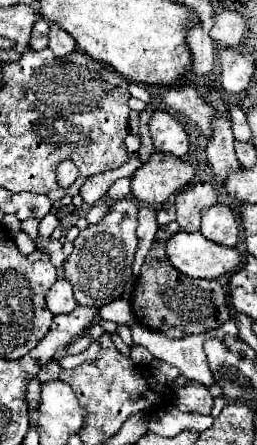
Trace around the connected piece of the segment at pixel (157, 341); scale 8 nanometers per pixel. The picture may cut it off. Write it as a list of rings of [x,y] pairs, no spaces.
[[[227,320],[223,326],[215,328],[215,330],[209,330],[209,332],[203,332],[203,334],[193,334],[193,336],[185,336],[185,338],[179,338],[179,340],[173,340],[173,338],[167,338],[163,332],[157,332],[157,330],[151,330],[151,328],[145,328],[141,324],[135,324],[131,328],[131,336],[133,336],[133,342],[135,344],[141,344],[145,346],[155,358],[171,364],[171,366],[177,366],[181,370],[181,376],[185,376],[187,380],[195,380],[195,382],[201,382],[201,384],[207,384],[211,386],[215,380],[213,380],[213,374],[207,366],[207,358],[205,358],[205,352],[203,352],[203,342],[207,338],[223,338],[223,336],[237,336],[237,324],[233,320]]]

